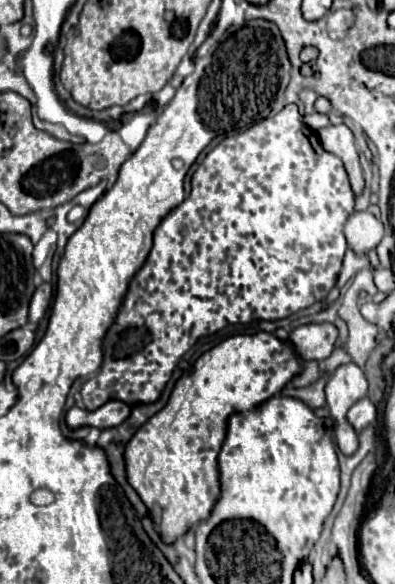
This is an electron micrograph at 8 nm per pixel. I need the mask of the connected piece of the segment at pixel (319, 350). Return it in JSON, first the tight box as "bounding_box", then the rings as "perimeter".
{"bounding_box":[289,322,337,360],"perimeter":[[[329,322],[303,324],[289,334],[289,340],[303,360],[325,360],[333,352],[337,328]]]}

